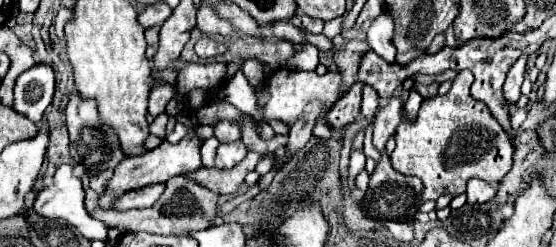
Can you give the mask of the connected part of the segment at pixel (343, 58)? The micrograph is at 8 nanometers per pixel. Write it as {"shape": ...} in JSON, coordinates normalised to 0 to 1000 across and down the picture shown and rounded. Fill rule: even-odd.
{"shape":[[[628,162],[621,170],[617,194],[599,211],[599,243],[606,259],[606,291],[613,300],[613,389],[624,381],[624,364],[631,356],[631,340],[642,332],[642,291],[646,291],[646,243],[653,235],[653,219],[664,211],[664,178],[660,162]]]}

